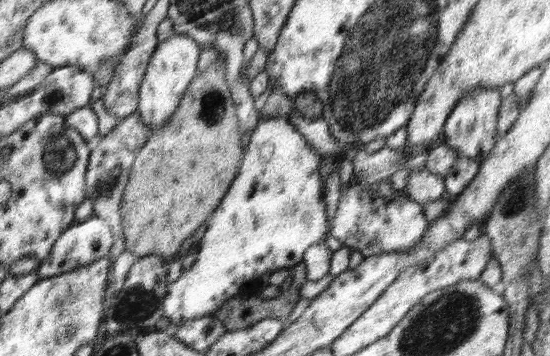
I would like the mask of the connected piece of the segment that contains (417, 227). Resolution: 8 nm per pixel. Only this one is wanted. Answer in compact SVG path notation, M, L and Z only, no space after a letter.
M353 173L349 189L341 194L332 221L331 235L341 241L343 247L358 251L363 257L389 252L411 252L427 234L430 223L421 205L403 191L391 188L387 178L378 180L376 184L360 184L356 182L356 174Z

